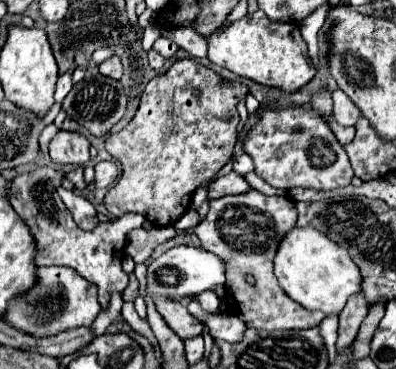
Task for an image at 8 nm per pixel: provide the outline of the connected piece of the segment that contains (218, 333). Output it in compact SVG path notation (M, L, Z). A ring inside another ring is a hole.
M196 298L191 299L188 306L188 311L195 319L199 319L199 323L203 323L209 329L209 335L213 339L223 339L229 343L237 343L243 339L245 333L245 323L231 315L229 311L217 311L217 313L207 313L201 309L201 305Z

